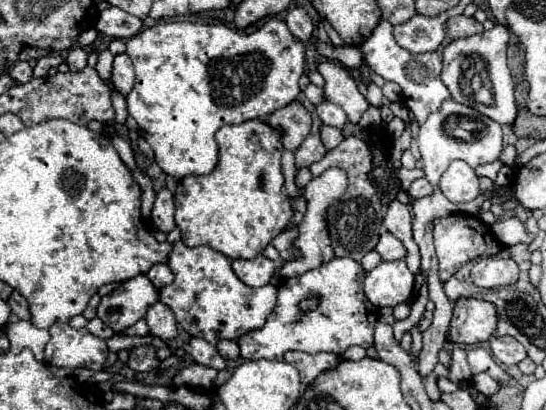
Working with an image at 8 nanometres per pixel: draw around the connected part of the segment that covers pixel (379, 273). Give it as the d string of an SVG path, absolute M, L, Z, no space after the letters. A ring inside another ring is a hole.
M402 260L382 262L374 270L366 272L364 294L376 308L394 308L410 298L412 286L414 276Z

